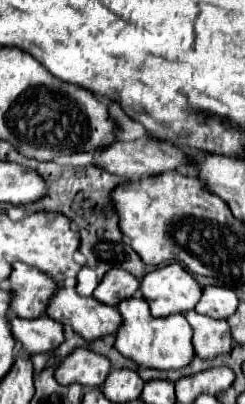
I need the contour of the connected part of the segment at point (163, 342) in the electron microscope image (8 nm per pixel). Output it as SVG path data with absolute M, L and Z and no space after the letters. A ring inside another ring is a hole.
M139 296L133 300L121 300L117 310L123 318L121 328L113 334L113 346L129 360L137 362L139 366L157 368L157 370L179 370L187 366L193 358L193 344L191 344L191 326L187 324L183 314L155 318L149 312L147 302Z

